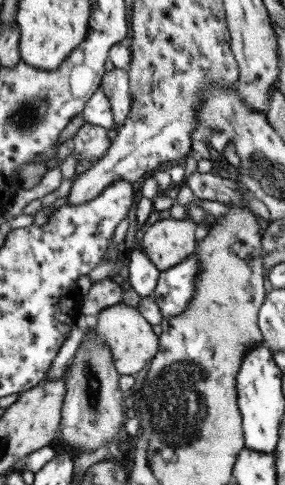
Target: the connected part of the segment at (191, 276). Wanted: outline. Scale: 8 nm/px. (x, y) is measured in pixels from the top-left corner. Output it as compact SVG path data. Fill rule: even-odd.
M195 250L181 264L160 272L159 282L152 296L156 298L164 319L175 318L187 310L195 294L199 267Z

